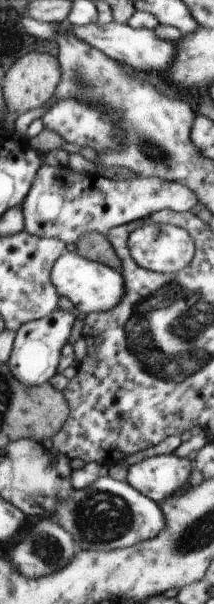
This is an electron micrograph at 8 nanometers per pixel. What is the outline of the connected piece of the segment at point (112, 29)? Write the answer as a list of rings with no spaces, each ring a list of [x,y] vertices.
[[[111,20],[109,23],[98,25],[86,24],[85,26],[69,25],[69,32],[83,40],[89,46],[95,47],[107,55],[107,58],[115,60],[115,62],[126,65],[135,71],[164,73],[169,72],[171,62],[175,60],[175,44],[169,40],[161,40],[157,34],[151,29],[145,28],[133,29],[131,26],[123,23],[116,23]]]

